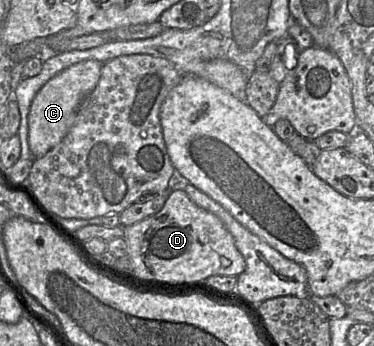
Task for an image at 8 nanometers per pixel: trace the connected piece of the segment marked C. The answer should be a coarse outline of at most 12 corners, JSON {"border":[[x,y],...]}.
{"border":[[76,63],[47,81],[28,115],[41,158],[70,131],[103,63]]}

